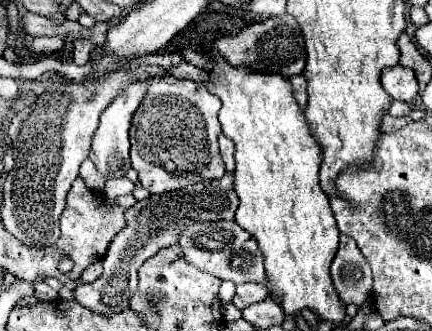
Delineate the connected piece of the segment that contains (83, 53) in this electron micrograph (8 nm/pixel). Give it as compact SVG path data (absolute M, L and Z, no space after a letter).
M74 40L74 62L76 64L86 64L90 60L94 44L90 40Z

